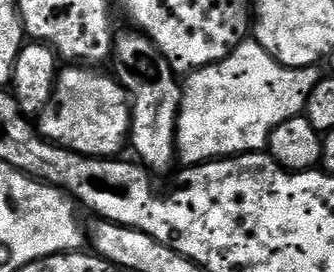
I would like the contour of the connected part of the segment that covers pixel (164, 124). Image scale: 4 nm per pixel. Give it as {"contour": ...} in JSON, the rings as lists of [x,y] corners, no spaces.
{"contour":[[[132,32],[116,34],[111,54],[112,64],[117,64],[115,76],[129,94],[131,102],[131,149],[133,145],[137,152],[136,160],[144,165],[150,174],[172,174],[173,164],[176,166],[179,161],[177,120],[181,114],[183,85],[156,43],[145,33]]]}

